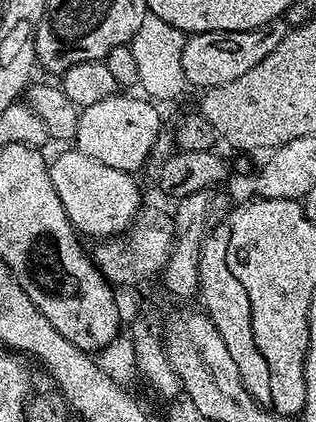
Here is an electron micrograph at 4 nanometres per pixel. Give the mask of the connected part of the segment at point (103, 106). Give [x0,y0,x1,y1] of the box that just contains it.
[74,93,160,173]

